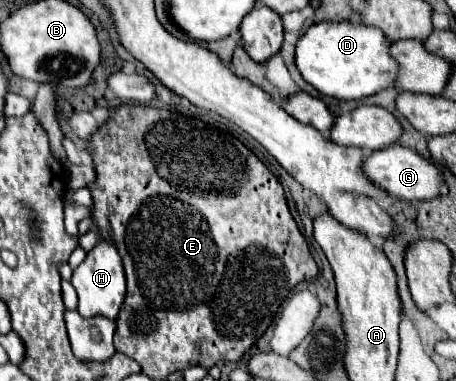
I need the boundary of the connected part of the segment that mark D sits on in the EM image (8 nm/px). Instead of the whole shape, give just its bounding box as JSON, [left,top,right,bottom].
[295,20,395,100]

